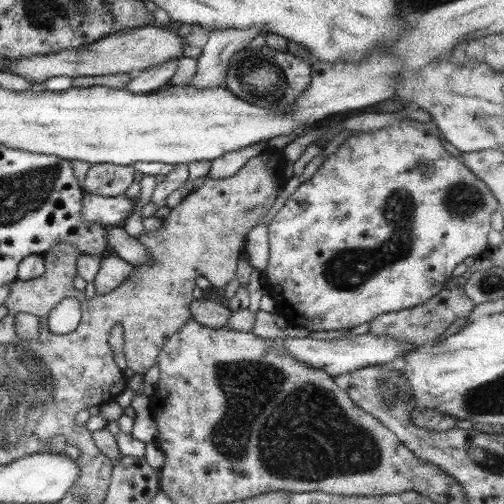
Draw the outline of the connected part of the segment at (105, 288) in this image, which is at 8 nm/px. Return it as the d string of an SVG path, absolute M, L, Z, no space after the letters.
M109 253L101 262L100 270L95 276L95 294L104 296L110 294L115 288L118 288L126 277L132 272L133 265L118 255Z

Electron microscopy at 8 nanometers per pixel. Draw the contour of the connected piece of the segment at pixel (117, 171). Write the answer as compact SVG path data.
M92 165L85 176L83 190L104 197L126 194L134 178L132 165Z

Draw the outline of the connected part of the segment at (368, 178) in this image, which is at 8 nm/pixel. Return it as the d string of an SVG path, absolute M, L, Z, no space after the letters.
M397 120L392 126L374 132L353 131L351 137L340 145L335 154L318 168L307 181L288 197L269 225L269 261L262 274L267 278L267 294L276 301L276 312L287 318L286 324L306 328L310 332L321 330L346 330L361 324L370 323L382 314L396 313L424 302L431 301L436 294L442 292L444 285L452 279L454 268L470 258L482 254L488 246L488 232L492 230L492 214L501 208L499 199L491 191L491 187L466 166L450 156L440 144L436 132L430 130L436 123L421 123L416 120Z

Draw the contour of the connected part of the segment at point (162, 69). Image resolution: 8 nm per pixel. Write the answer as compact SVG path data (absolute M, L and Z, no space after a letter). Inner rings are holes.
M179 58L164 62L163 65L151 67L146 71L136 74L136 76L124 86L124 90L130 90L132 94L155 93L168 85L172 76L178 69Z

